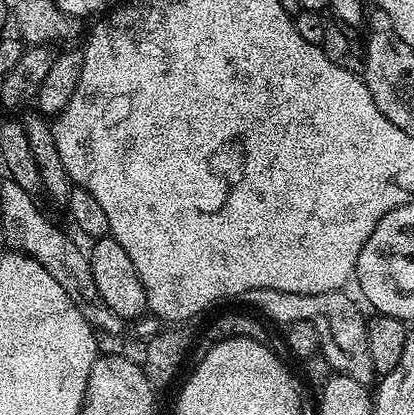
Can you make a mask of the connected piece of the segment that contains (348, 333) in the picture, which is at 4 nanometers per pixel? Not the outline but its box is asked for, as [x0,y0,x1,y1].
[241,289,377,385]

